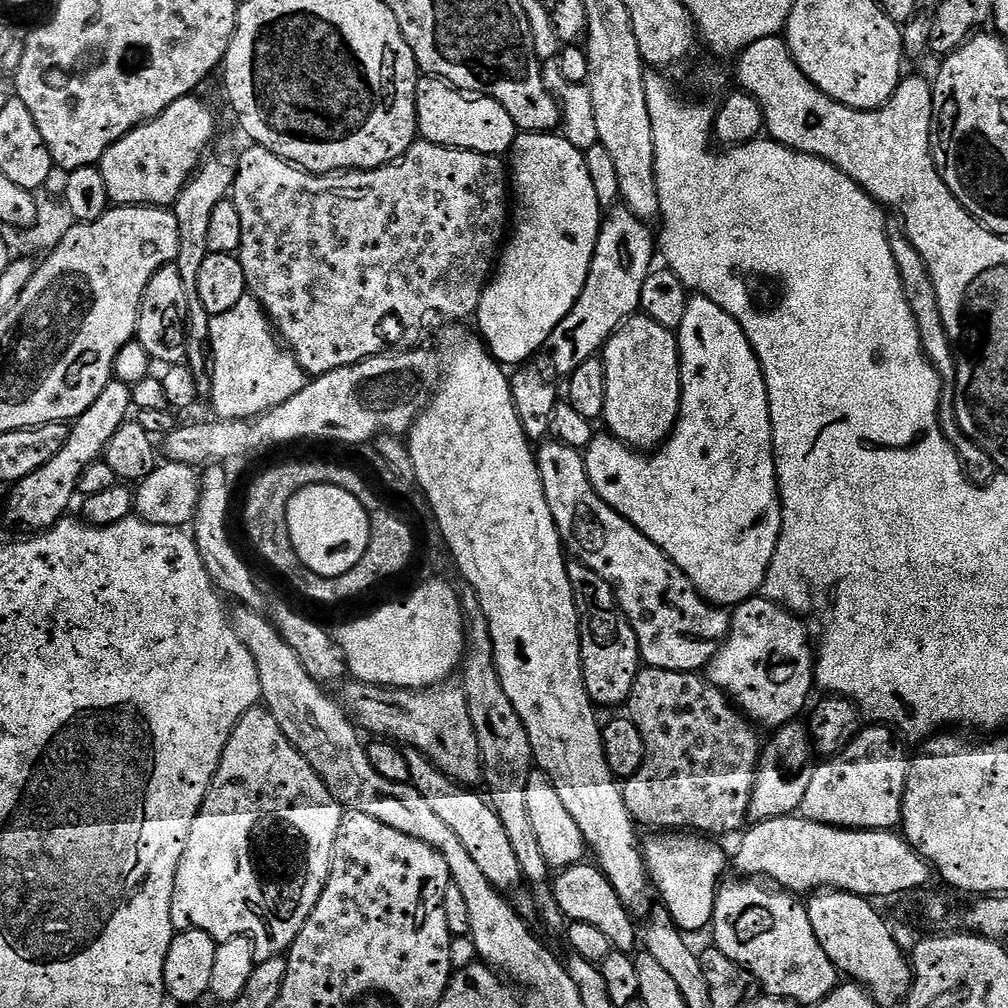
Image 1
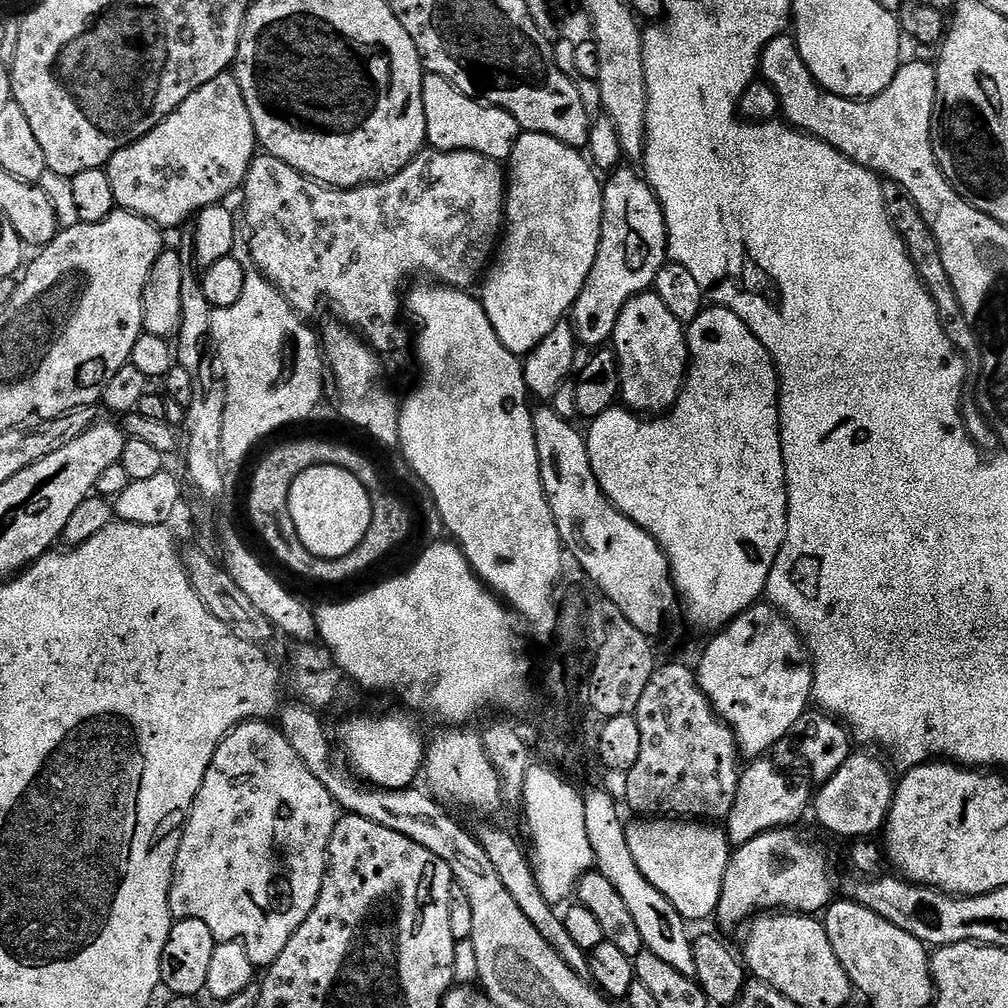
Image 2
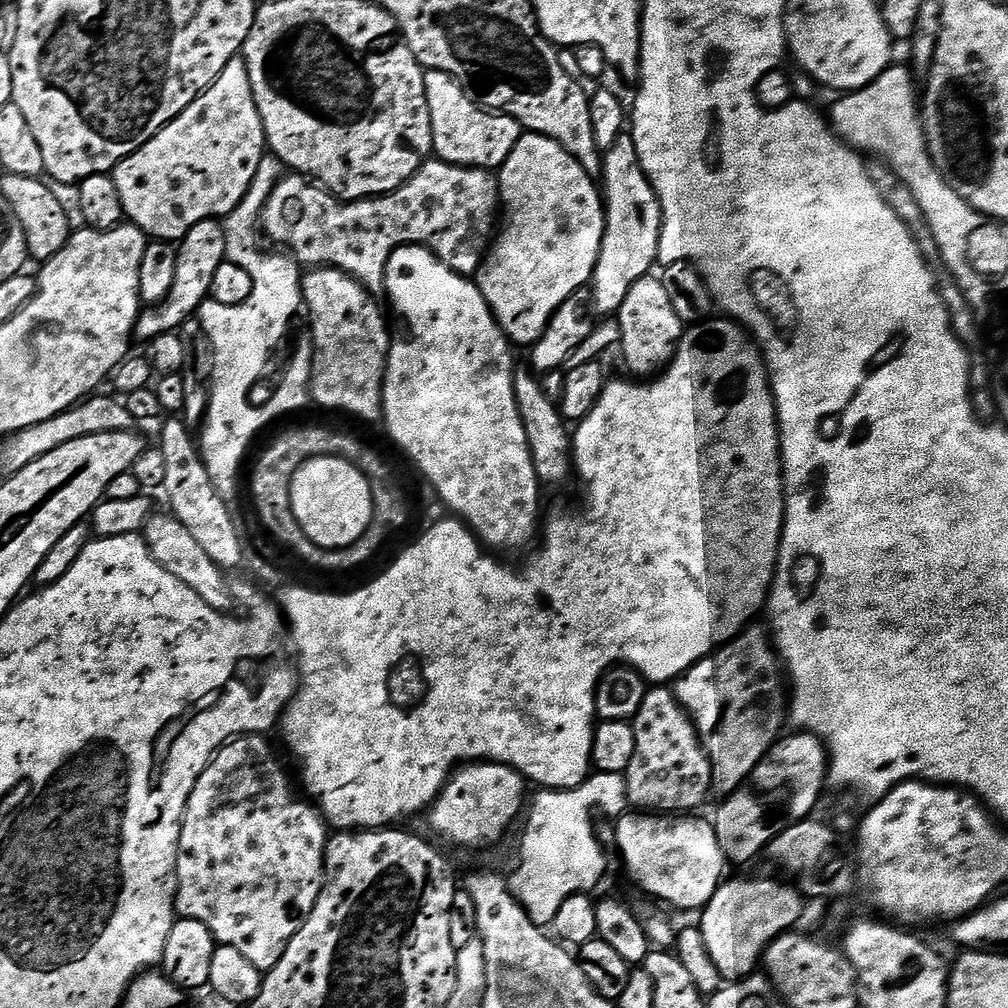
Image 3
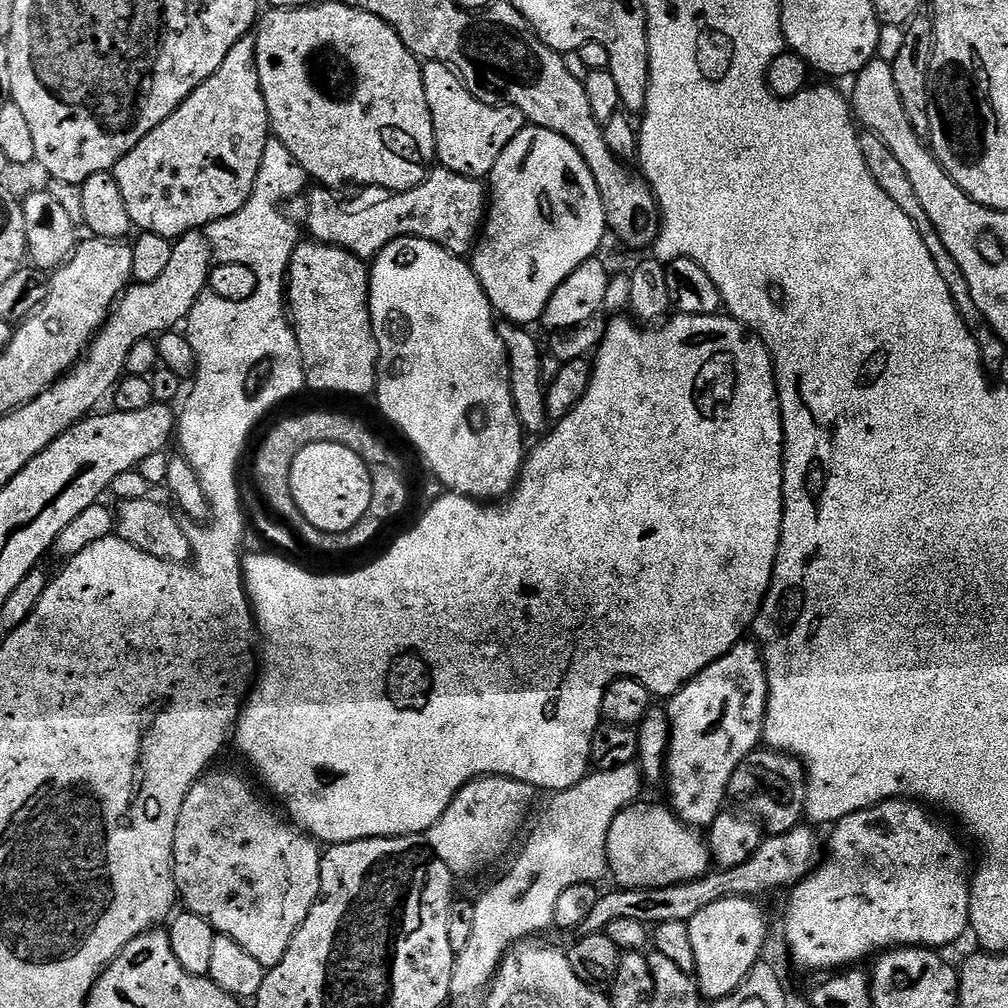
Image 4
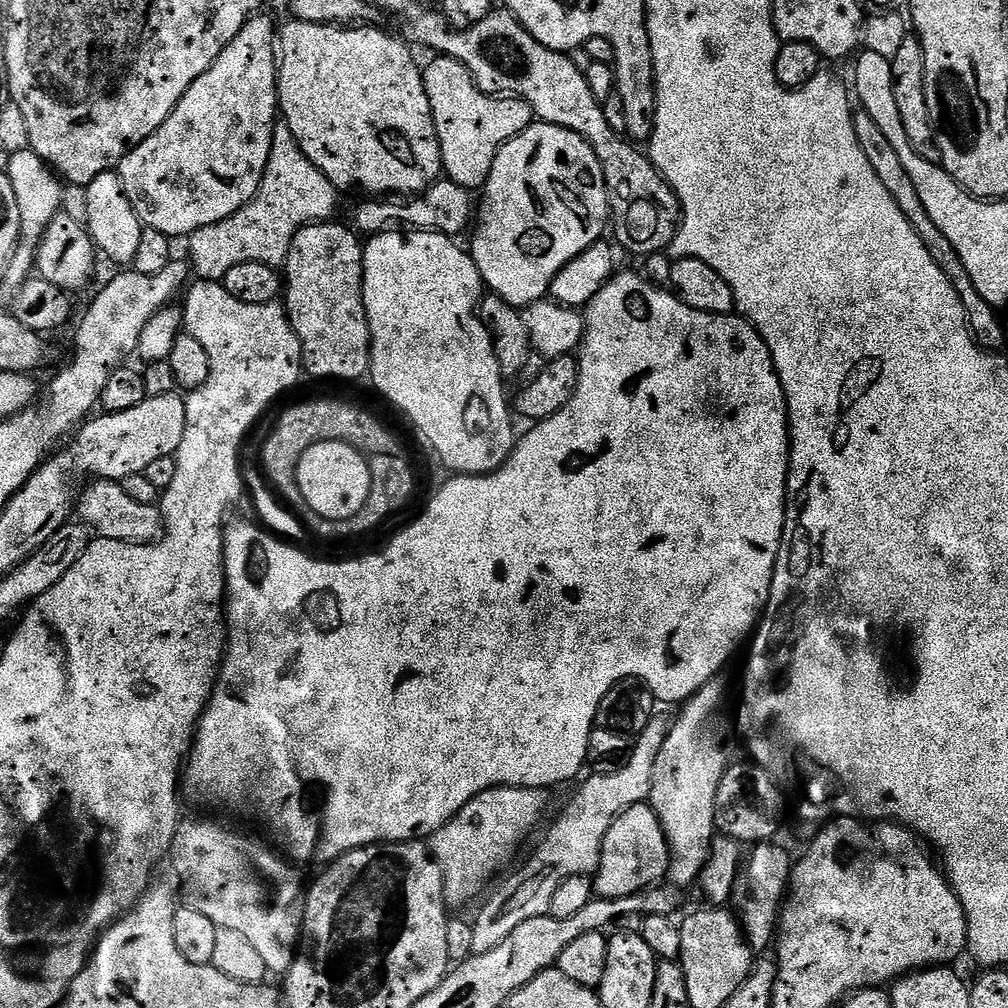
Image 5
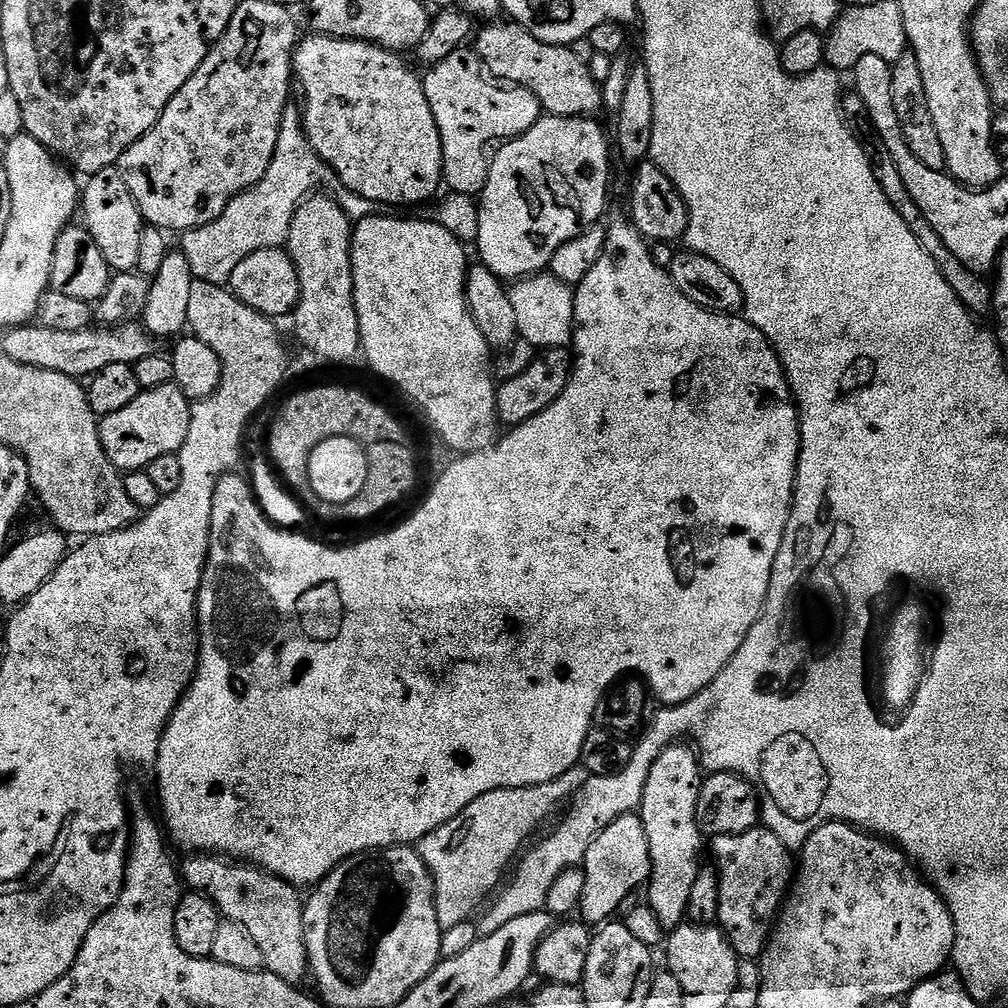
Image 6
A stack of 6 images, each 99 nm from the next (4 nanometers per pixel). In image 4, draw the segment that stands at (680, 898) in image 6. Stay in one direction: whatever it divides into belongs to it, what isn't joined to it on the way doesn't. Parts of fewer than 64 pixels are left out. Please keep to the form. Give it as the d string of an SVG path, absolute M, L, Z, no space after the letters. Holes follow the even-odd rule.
M748 643L734 645L722 658L683 684L666 704L669 722L667 803L681 822L693 830L707 830L720 817L734 770L761 747L764 739L768 675L759 647Z

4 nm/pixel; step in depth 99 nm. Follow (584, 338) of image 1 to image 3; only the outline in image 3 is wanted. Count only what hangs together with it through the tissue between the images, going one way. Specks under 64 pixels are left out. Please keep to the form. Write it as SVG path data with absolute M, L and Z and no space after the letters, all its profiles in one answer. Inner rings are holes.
M621 134L602 156L602 199L604 201L604 237L590 281L591 307L601 317L616 314L634 282L657 267L660 227L664 215L656 192L642 170L638 150L631 135Z

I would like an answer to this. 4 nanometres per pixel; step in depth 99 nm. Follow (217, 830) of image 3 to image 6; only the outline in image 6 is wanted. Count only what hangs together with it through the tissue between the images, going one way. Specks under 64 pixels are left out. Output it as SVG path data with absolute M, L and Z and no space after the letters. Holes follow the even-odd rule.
M192 854L188 861L182 864L182 880L191 891L201 893L209 900L216 902L223 919L232 920L242 926L258 942L258 950L262 950L264 968L282 978L287 984L296 986L300 979L309 975L308 951L304 941L304 904L293 885L287 884L281 876L274 876L262 868L255 867L247 862L229 862L215 854Z

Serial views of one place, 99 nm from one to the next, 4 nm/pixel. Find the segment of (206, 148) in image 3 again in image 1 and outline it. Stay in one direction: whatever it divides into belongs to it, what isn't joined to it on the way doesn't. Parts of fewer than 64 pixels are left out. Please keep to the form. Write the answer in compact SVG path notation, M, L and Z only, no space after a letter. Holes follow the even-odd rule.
M195 95L183 96L159 116L126 133L105 150L98 167L106 182L108 199L113 205L175 205L180 191L198 167L200 151L211 142L216 132L215 114L196 99Z

